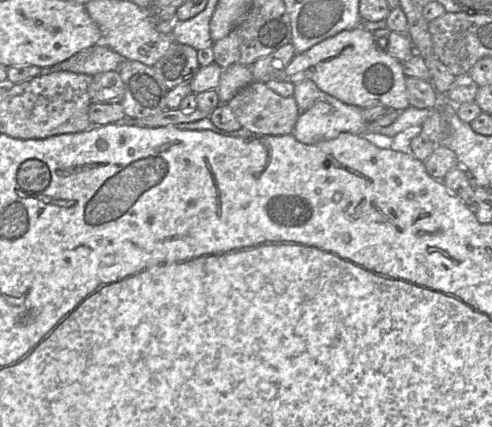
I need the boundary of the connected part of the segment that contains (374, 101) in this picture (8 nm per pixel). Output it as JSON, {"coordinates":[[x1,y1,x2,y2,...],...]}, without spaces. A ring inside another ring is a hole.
{"coordinates":[[363,27,343,30,315,44,296,54,285,69,271,75,271,80,294,84,311,80,321,91,362,109,384,106,395,111,403,111,410,106,405,79,401,62,379,48,373,32]]}

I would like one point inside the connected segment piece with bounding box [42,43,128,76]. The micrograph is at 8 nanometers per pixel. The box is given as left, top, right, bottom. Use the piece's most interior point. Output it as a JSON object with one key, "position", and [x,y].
{"position":[97,59]}

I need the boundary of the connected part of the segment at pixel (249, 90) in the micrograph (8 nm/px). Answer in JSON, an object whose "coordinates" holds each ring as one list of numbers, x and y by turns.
{"coordinates":[[252,81,247,86,240,89,227,105,234,112,241,126,254,135,286,135,294,130,298,118,298,105,293,96,283,97,265,82]]}

